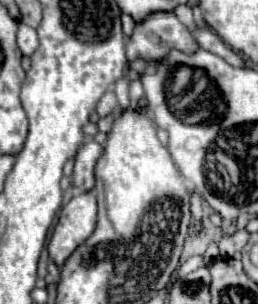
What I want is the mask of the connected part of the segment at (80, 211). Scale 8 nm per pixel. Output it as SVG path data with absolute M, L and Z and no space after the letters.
M95 191L75 195L61 209L59 221L47 245L49 257L57 265L63 265L69 253L73 253L73 249L77 249L77 245L81 245L93 233L95 217L97 217Z

